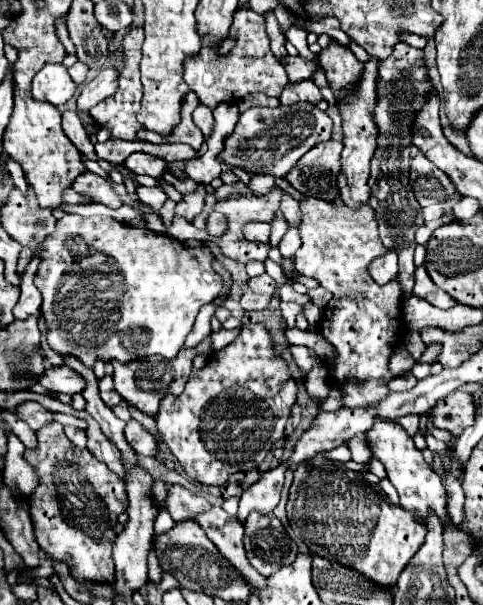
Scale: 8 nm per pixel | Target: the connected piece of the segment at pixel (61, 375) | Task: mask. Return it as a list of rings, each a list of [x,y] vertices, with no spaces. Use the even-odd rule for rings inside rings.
[[[50,366],[44,370],[44,376],[40,376],[38,384],[42,384],[46,390],[52,390],[52,392],[76,394],[84,390],[86,382],[78,372],[74,372],[68,366],[58,366],[58,368]]]

